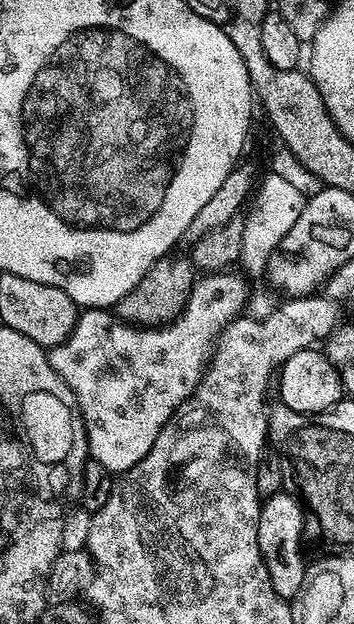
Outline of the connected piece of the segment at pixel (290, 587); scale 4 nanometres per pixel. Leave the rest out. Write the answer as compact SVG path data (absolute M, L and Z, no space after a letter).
M280 492L266 497L261 503L259 512L259 552L263 564L267 564L267 576L271 576L271 588L279 596L292 600L305 583L307 563L301 555L301 529L307 523L307 514L302 503L292 494Z

